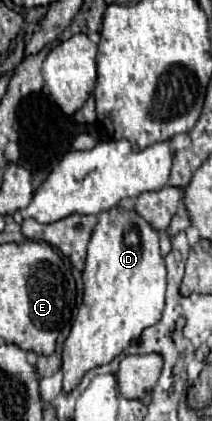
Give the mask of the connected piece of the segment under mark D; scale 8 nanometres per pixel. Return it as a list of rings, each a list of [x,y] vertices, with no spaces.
[[[121,206],[101,212],[97,228],[93,230],[89,248],[87,248],[83,284],[85,284],[83,302],[79,306],[79,314],[75,318],[71,334],[67,336],[63,344],[61,370],[63,370],[63,392],[67,394],[81,382],[81,378],[89,370],[109,364],[125,348],[129,348],[131,344],[137,344],[145,328],[155,326],[161,320],[163,308],[165,308],[167,268],[163,262],[163,256],[159,254],[159,234],[137,212],[127,212]]]

